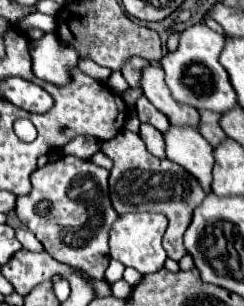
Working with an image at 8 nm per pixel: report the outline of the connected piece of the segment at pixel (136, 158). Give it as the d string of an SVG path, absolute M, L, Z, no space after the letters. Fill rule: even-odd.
M120 130L112 140L104 140L100 144L100 150L114 160L114 168L110 170L110 198L114 210L118 214L128 214L128 212L164 214L168 218L168 228L162 240L166 254L172 260L180 260L182 256L186 256L188 250L182 244L182 236L190 226L194 208L200 206L200 202L206 196L198 180L192 178L192 174L188 174L182 166L152 156L146 150L140 136L130 130Z

